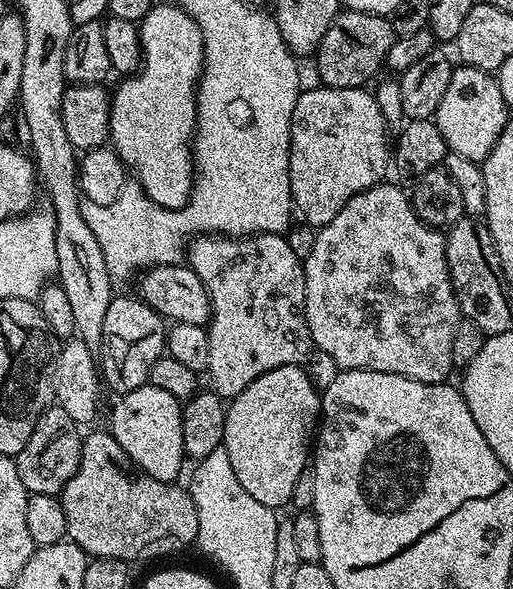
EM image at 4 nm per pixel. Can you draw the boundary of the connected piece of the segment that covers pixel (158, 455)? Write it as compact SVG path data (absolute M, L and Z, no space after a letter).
M145 386L141 389L133 389L133 393L125 393L114 400L115 408L111 411L111 427L109 433L125 449L125 453L134 461L151 479L170 483L178 480L179 470L185 464L183 454L183 442L181 441L181 417L183 409L180 400L173 397L173 393L165 393L165 389L157 389L153 386Z

